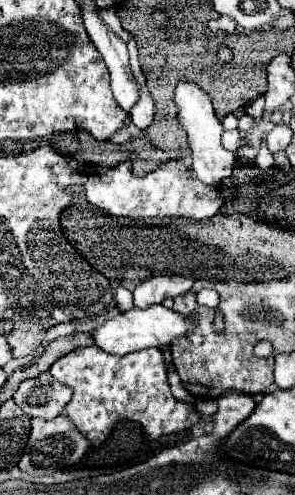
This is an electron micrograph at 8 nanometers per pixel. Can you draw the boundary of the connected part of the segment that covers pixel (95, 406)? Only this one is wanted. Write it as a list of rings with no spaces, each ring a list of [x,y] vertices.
[[[86,346],[56,360],[50,374],[72,388],[72,400],[66,404],[64,412],[92,446],[100,446],[120,420],[138,422],[146,428],[150,438],[160,438],[188,430],[202,418],[194,404],[180,402],[172,396],[160,348],[116,356],[98,346]]]

